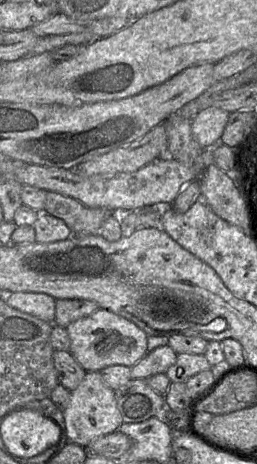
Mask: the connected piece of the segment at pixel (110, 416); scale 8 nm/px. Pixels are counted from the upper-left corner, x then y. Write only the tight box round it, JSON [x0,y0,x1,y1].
[63,371,124,448]

